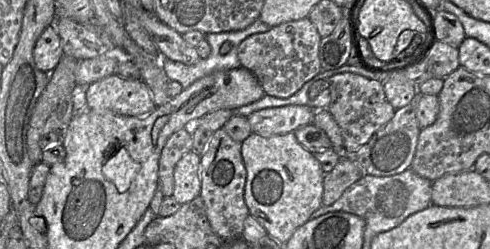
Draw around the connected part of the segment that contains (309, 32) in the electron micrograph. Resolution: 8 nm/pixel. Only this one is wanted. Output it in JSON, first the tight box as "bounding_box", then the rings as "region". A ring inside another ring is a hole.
{"bounding_box":[238,17,322,98],"region":[[[306,17],[250,35],[238,45],[238,58],[241,66],[254,74],[266,95],[288,98],[322,71],[320,41],[315,25]]]}

